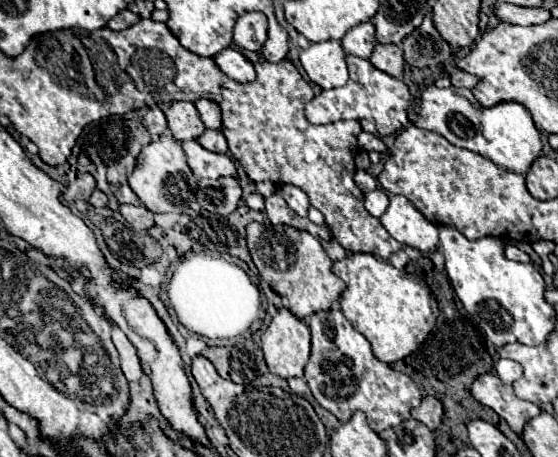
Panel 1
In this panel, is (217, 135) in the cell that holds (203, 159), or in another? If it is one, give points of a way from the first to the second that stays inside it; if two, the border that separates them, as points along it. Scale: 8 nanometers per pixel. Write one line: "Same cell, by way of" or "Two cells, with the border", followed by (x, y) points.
Two cells, with the border (198, 140), (199, 144), (201, 144), (203, 148), (211, 150), (211, 152), (218, 152), (219, 154), (229, 154)

